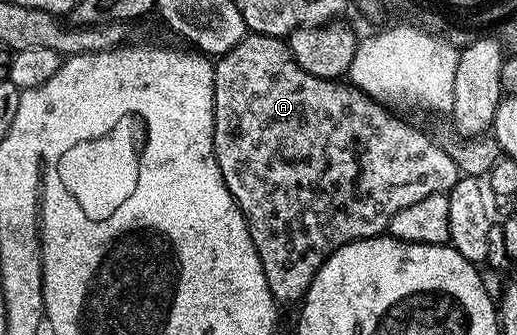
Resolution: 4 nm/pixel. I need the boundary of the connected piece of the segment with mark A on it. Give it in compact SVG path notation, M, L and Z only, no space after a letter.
M248 33L236 47L229 49L224 55L214 60L215 64L215 156L221 169L221 177L229 189L229 193L237 201L247 219L247 228L253 237L253 245L261 257L261 265L273 297L280 303L291 303L302 300L306 296L309 285L321 265L337 249L346 243L358 239L374 239L376 235L387 231L389 221L405 205L413 205L413 201L421 201L421 197L441 195L451 192L455 182L461 177L457 164L453 161L450 150L438 147L429 136L415 127L410 127L403 119L398 119L384 104L370 99L364 91L352 87L350 82L337 79L313 77L313 73L305 73L291 52L290 42L278 35L256 35Z

